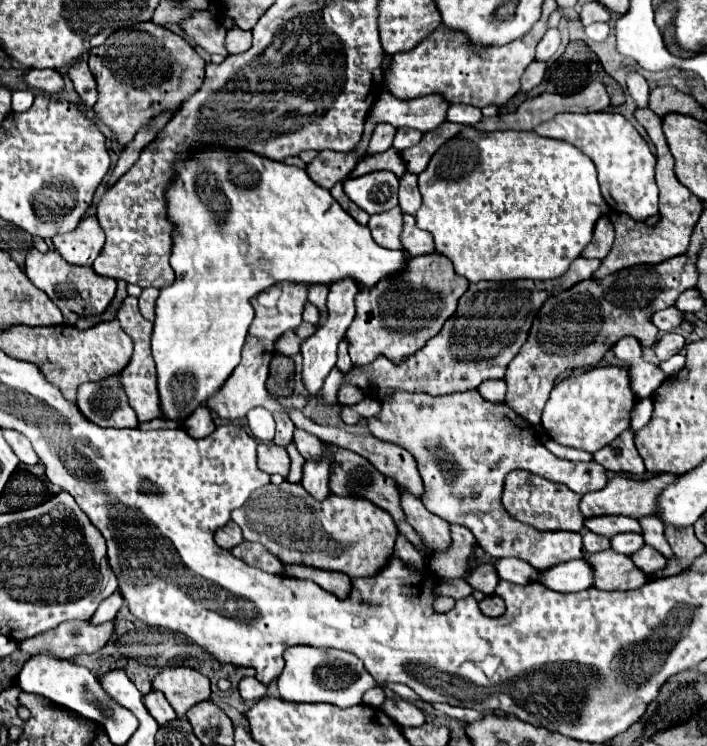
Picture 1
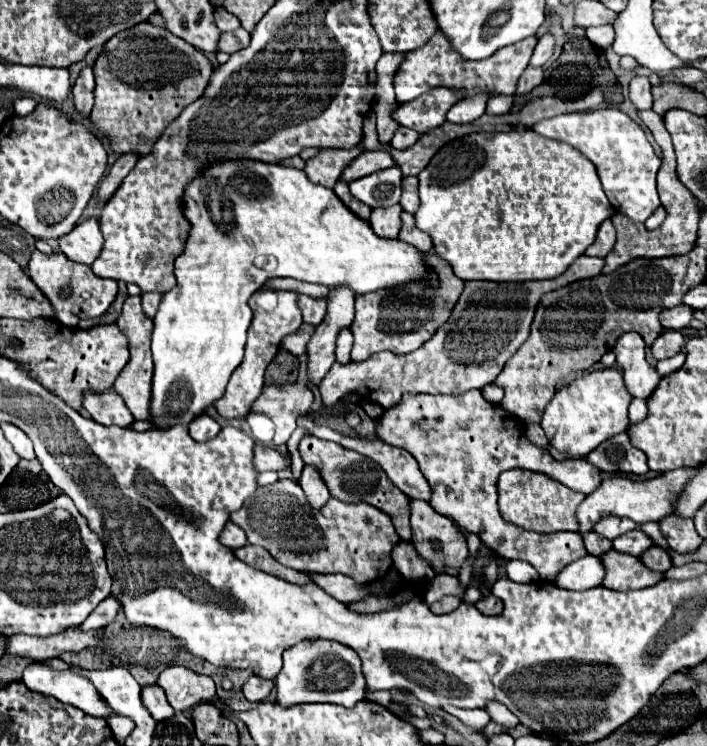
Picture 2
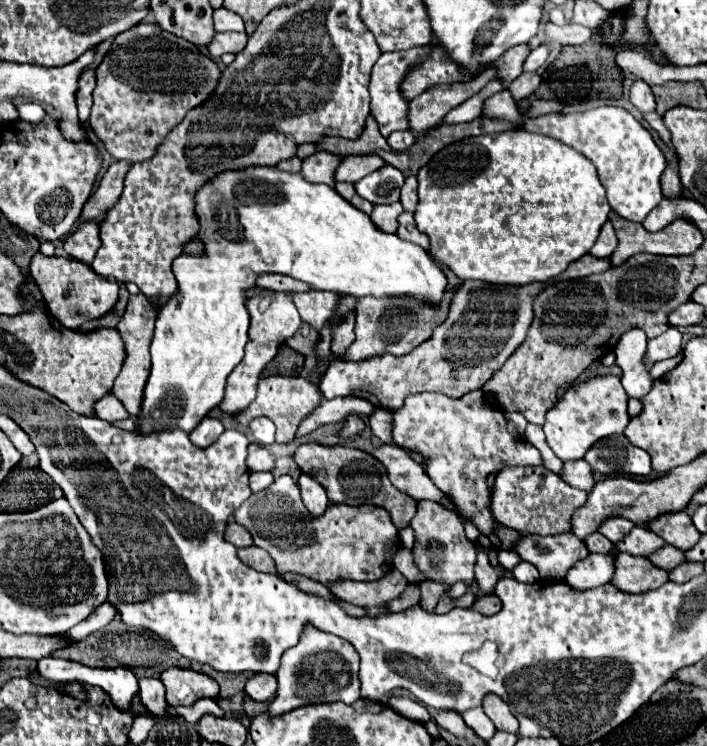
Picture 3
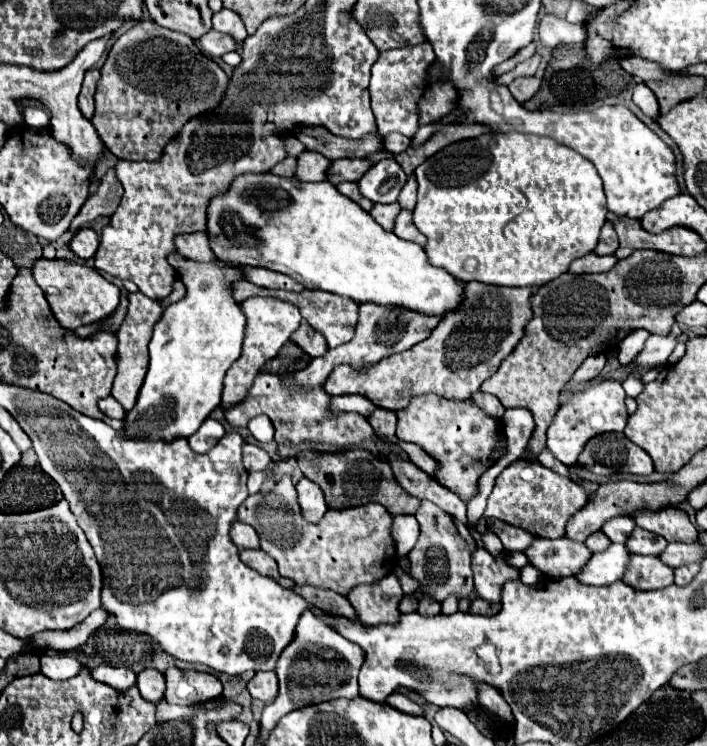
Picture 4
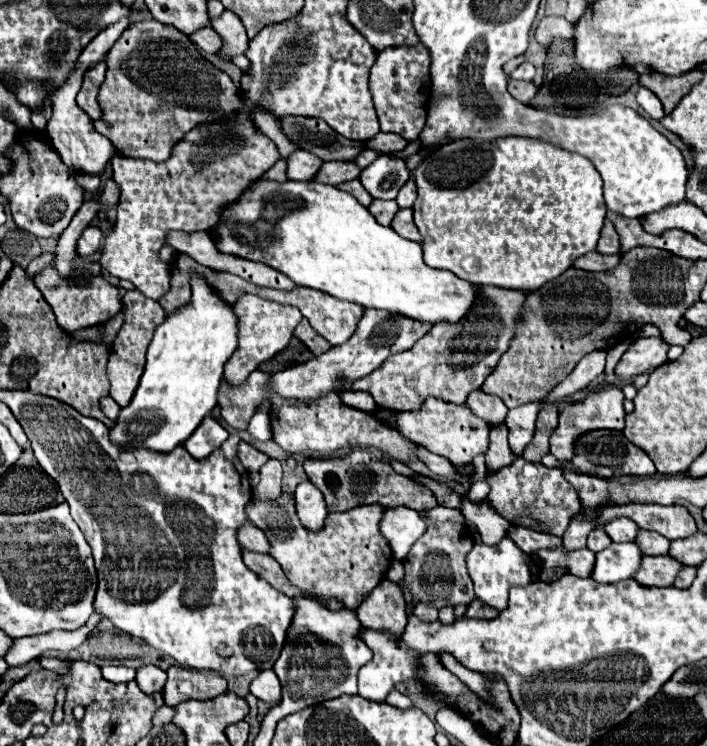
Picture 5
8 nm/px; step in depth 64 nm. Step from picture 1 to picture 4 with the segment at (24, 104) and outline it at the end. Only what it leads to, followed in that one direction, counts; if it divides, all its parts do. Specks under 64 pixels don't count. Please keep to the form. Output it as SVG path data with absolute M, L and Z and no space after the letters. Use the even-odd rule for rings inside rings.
M26 106L24 110L22 110L22 116L24 116L24 122L26 124L30 124L30 126L36 126L36 128L40 128L40 126L48 126L48 114L42 110L42 108L34 108L34 106Z

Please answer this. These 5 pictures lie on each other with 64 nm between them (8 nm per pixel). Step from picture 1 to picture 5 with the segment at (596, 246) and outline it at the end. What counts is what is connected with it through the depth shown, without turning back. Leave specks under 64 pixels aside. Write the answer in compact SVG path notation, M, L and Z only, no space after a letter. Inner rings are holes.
M606 220L606 222L604 222L604 228L602 228L602 236L600 236L600 240L598 240L596 252L600 252L600 254L618 254L618 250L620 250L618 234L616 234L612 222Z

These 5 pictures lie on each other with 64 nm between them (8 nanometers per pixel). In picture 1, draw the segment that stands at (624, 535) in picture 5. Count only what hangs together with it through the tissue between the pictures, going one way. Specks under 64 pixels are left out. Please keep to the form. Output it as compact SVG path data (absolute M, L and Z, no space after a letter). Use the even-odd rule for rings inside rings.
M610 514L610 516L594 516L592 520L586 520L584 522L584 528L594 532L594 534L600 534L600 536L606 536L606 538L612 538L620 532L636 532L636 534L642 534L642 528L638 524L638 520L634 518L628 518L628 516L616 516L616 514Z

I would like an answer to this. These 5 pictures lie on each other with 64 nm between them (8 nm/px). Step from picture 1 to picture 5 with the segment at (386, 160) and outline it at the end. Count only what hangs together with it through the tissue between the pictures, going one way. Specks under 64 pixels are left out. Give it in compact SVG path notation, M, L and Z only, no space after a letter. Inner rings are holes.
M336 160L336 162L324 162L324 166L320 168L320 172L316 174L316 182L322 184L330 184L330 186L338 186L342 182L348 180L356 180L360 176L362 168L354 162L344 162L344 160Z

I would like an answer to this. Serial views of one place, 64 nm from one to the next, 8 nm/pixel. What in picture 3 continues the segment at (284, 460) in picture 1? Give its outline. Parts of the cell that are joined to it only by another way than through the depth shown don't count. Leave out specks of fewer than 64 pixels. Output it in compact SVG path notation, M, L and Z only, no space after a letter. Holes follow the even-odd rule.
M250 444L248 448L248 468L252 472L264 472L264 470L272 470L274 468L274 454L260 444Z

